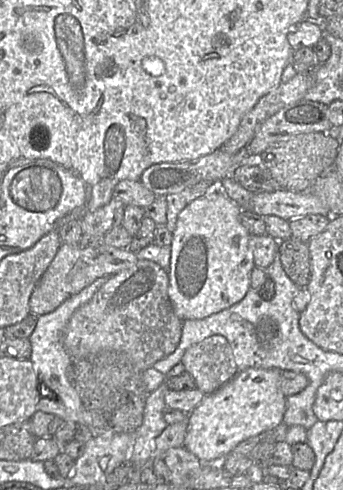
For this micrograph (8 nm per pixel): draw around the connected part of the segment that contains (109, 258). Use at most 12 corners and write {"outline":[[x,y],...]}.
{"outline":[[61,244],[31,294],[54,311],[97,278],[138,260],[126,248]]}

